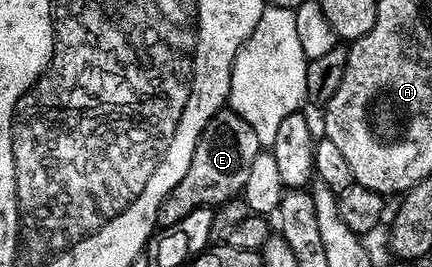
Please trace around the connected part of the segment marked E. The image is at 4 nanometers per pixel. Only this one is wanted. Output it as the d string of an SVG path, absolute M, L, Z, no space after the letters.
M228 109L215 112L201 131L195 153L191 153L191 165L187 165L187 173L183 173L183 181L179 181L179 185L167 193L163 205L159 205L157 227L170 227L195 213L195 209L216 209L228 199L238 198L245 190L247 173L251 173L251 165L262 149L259 137L255 137L251 125L247 125L243 117Z

